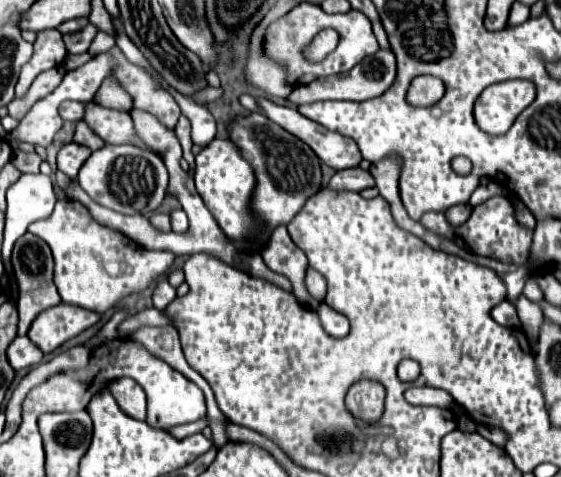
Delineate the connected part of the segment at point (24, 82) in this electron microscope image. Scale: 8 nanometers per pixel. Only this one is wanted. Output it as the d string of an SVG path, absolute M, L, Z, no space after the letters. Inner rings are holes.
M44 29L44 31L40 31L36 41L34 41L34 55L20 71L20 79L16 83L16 97L24 97L28 87L32 85L32 81L42 71L48 71L52 67L62 65L66 55L68 53L64 49L62 35L58 33L58 29Z

